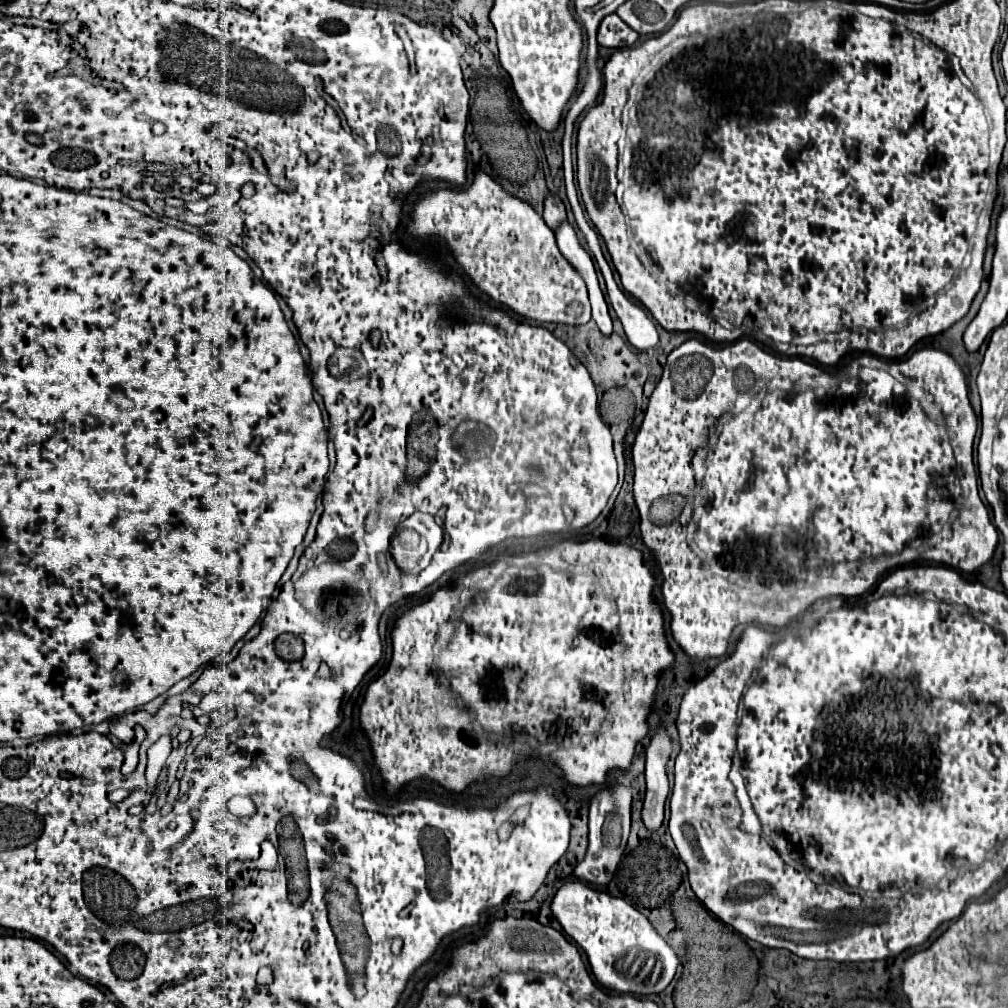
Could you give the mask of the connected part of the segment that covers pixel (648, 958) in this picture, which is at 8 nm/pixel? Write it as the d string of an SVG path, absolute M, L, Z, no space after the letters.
M567 880L555 892L551 914L563 926L565 934L583 948L593 976L605 988L637 996L659 994L669 986L679 968L673 946L657 934L655 926L637 908L581 880Z

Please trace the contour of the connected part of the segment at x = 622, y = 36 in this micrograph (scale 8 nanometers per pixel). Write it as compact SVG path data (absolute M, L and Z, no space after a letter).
M609 14L601 20L597 30L597 42L607 48L629 48L637 44L639 34L631 30L617 14Z

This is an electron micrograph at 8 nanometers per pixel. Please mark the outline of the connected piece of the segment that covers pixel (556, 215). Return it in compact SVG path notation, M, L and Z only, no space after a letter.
M547 192L543 206L545 206L545 208L543 208L543 220L547 222L549 228L555 230L555 226L559 226L561 220L567 220L567 216L565 216L565 206L563 206L563 202L561 202L561 198L559 198L557 194Z

